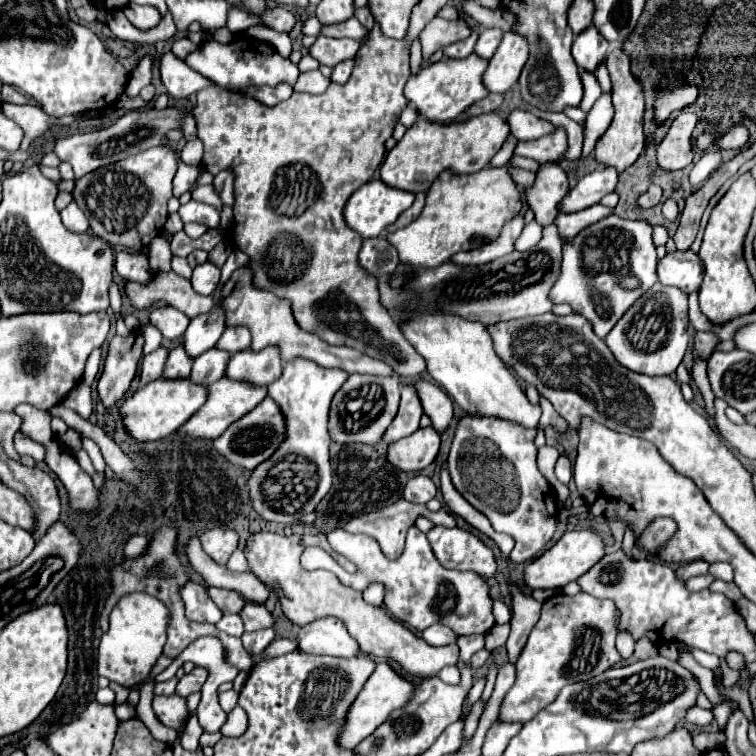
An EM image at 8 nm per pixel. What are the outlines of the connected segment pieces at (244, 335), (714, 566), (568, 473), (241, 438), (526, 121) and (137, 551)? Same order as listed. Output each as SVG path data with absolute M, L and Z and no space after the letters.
M229 326L223 332L221 340L217 342L217 348L225 348L231 354L247 350L249 346L251 346L251 332L247 326Z
M712 563L708 572L716 579L721 579L726 582L732 582L734 579L733 568L729 563Z
M565 454L559 456L559 460L555 464L555 476L561 484L569 484L569 480L573 476L573 464L571 464L569 456L565 456Z
M265 398L257 408L253 408L249 414L245 414L241 420L233 422L223 432L223 436L219 436L213 444L215 444L217 452L223 454L233 464L255 470L259 464L263 464L277 452L277 448L285 442L285 438L287 438L285 414L281 412L279 404L273 398Z
M515 108L509 118L507 118L509 126L511 126L511 134L517 138L517 140L535 140L539 136L547 136L547 134L553 134L555 132L555 126L531 112L525 112L525 110L519 110Z
M135 536L135 538L131 538L129 542L127 542L127 546L125 546L125 554L129 554L131 558L135 556L135 558L139 558L143 552L147 552L147 536Z

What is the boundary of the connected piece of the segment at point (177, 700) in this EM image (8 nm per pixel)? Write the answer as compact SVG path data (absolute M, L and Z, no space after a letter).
M173 694L173 696L155 696L153 698L153 712L159 718L163 726L169 726L173 730L181 730L183 722L189 718L187 700Z

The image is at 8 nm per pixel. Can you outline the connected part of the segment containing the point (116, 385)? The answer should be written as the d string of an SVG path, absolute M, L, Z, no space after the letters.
M133 332L129 338L115 336L111 340L105 368L97 382L97 392L105 410L111 410L111 406L119 406L123 402L137 374L137 364L141 356L143 356L141 332Z

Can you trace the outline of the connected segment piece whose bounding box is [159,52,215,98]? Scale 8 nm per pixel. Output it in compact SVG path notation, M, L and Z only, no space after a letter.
M167 52L161 56L159 62L159 72L161 72L161 82L169 96L173 98L189 98L191 94L215 86L215 82L207 80L193 68L189 68L181 58L177 58L173 52Z

